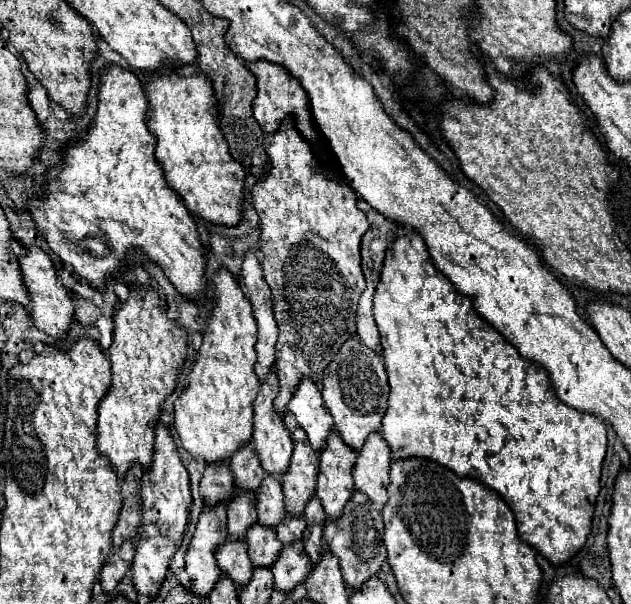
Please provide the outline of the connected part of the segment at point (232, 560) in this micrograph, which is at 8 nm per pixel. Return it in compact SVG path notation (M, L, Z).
M226 540L216 552L216 560L222 574L226 574L238 588L252 580L252 564L248 558L248 544L244 540Z

